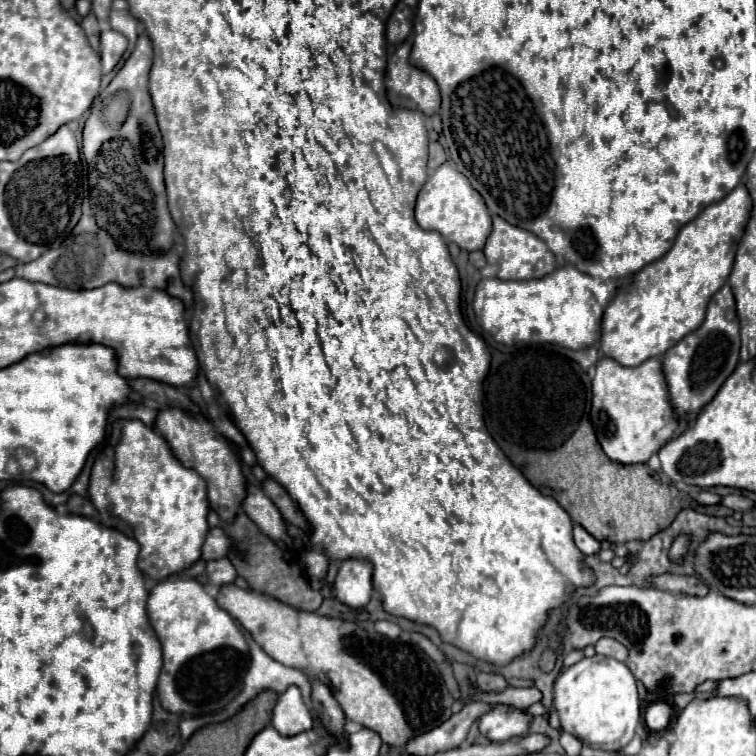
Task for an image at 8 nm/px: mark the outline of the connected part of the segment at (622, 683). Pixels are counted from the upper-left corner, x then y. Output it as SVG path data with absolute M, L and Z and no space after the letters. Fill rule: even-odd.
M608 656L582 658L564 670L554 684L554 708L560 716L562 730L580 742L608 752L620 752L636 734L640 724L640 698L636 678L624 662Z

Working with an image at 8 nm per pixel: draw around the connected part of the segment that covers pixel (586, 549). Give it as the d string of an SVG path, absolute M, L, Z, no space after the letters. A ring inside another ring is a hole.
M574 524L574 542L580 548L580 552L586 556L600 552L600 542L594 536L590 536L580 524Z

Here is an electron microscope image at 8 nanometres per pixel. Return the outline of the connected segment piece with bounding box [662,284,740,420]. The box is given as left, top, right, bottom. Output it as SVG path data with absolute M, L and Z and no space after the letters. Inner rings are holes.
M724 284L708 304L704 324L684 336L676 346L672 346L664 356L664 376L670 386L672 404L678 412L678 418L694 420L702 406L706 406L716 390L724 384L724 380L738 366L738 350L740 350L740 326L736 316L736 304L730 284Z

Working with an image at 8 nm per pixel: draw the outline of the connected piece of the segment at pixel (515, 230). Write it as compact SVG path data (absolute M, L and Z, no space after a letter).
M494 216L494 230L488 236L488 242L484 246L484 254L486 254L488 264L496 264L500 268L498 278L504 278L504 280L542 278L556 268L554 254L548 250L548 246L536 234L522 230L518 226L512 226L500 216Z

